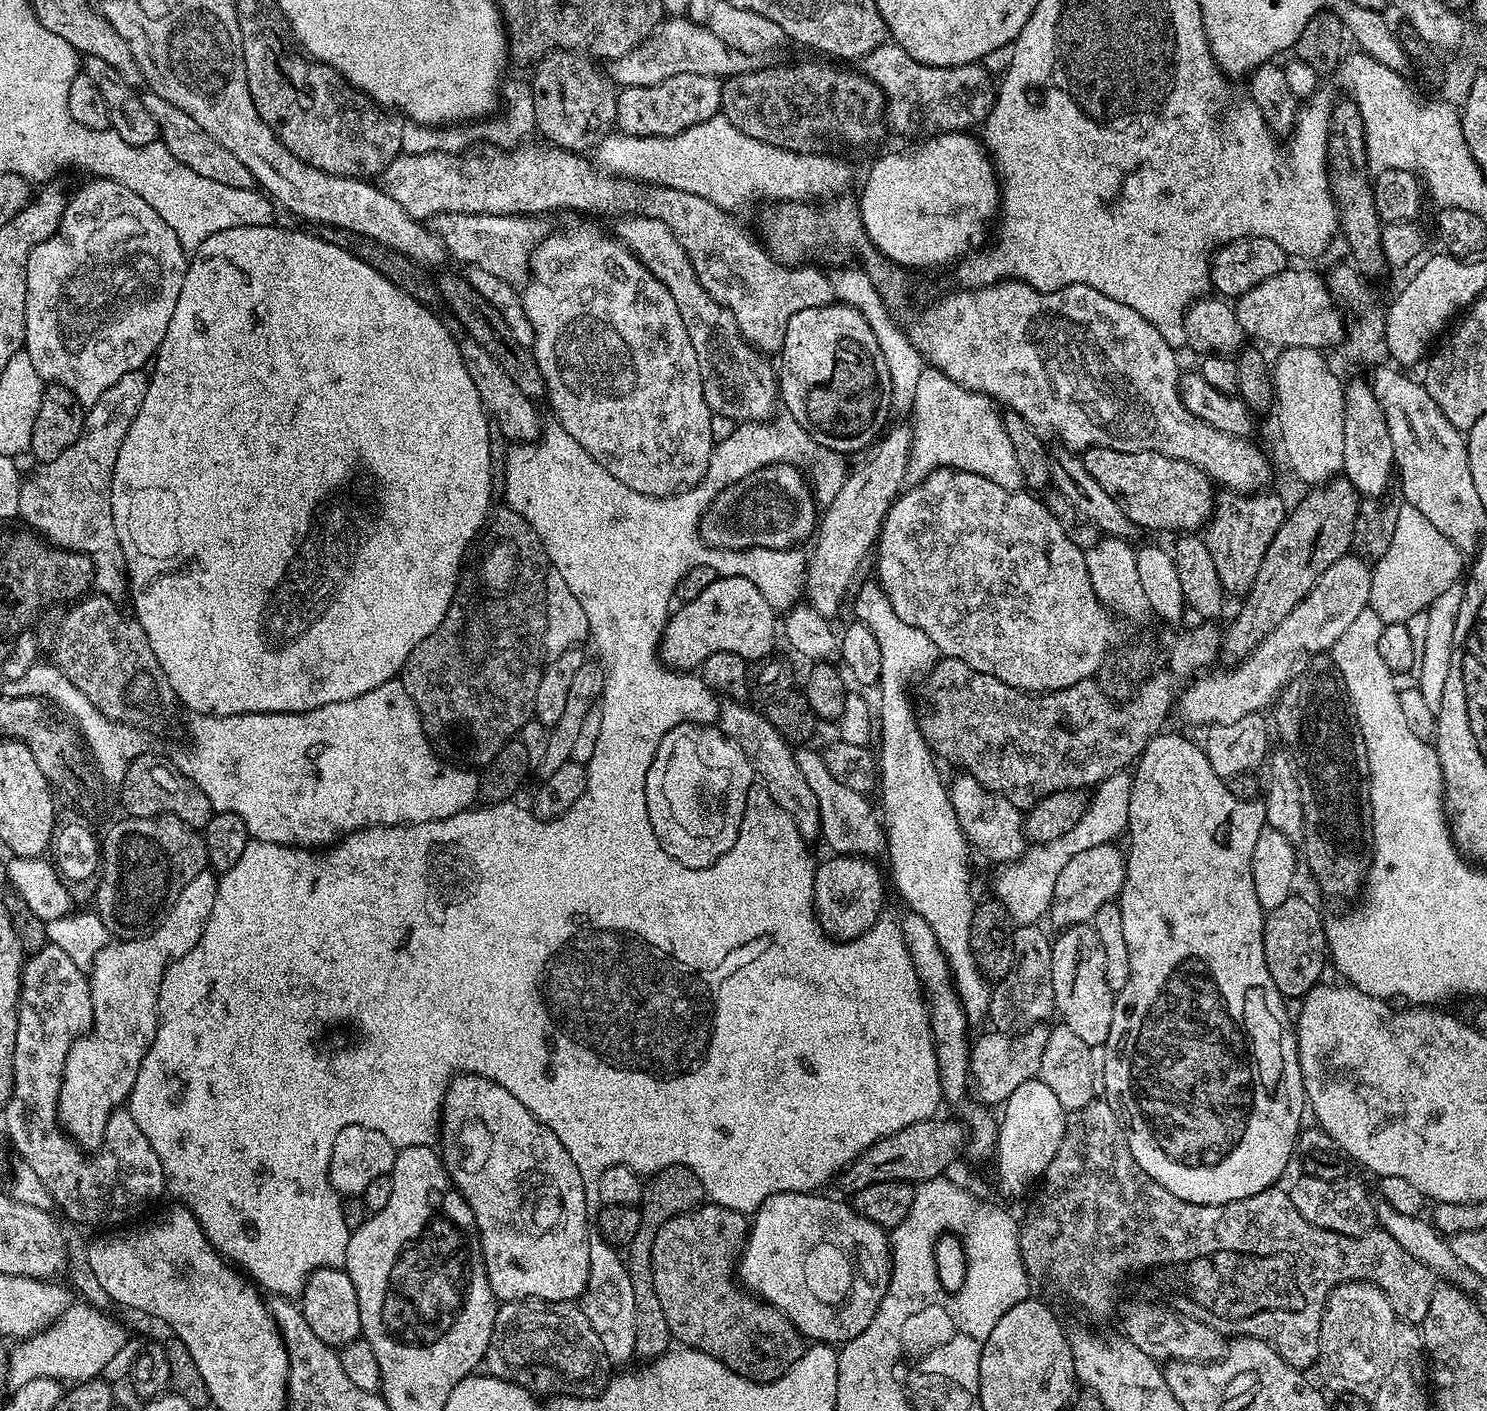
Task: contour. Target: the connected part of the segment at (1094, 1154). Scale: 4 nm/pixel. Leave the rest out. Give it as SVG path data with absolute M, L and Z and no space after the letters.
M1094 1099L1086 1106L1082 1106L1082 1110L1067 1113L1067 1118L1066 1130L1062 1134L1062 1146L1058 1146L1058 1154L1054 1154L1054 1162L1050 1162L1050 1166L1044 1171L1043 1177L1035 1189L1035 1191L1037 1190L1036 1201L1029 1206L1024 1220L1022 1216L1020 1224L1022 1262L1024 1269L1028 1271L1028 1275L1033 1281L1049 1280L1050 1283L1057 1284L1078 1307L1085 1308L1086 1311L1093 1312L1096 1316L1108 1316L1112 1312L1112 1303L1116 1300L1116 1283L1119 1282L1120 1276L1141 1276L1142 1279L1149 1280L1162 1295L1169 1296L1169 1298L1164 1298L1171 1301L1175 1311L1185 1316L1193 1316L1198 1322L1218 1330L1226 1338L1253 1336L1264 1340L1287 1364L1301 1370L1308 1370L1312 1363L1315 1365L1319 1361L1322 1314L1328 1296L1337 1284L1349 1280L1363 1280L1369 1284L1375 1284L1388 1295L1390 1306L1401 1321L1417 1326L1423 1325L1426 1314L1430 1310L1430 1298L1437 1287L1432 1281L1434 1273L1427 1265L1416 1260L1404 1250L1390 1233L1373 1230L1366 1233L1365 1236L1343 1236L1337 1232L1322 1230L1318 1226L1306 1222L1306 1218L1302 1218L1302 1214L1298 1214L1287 1191L1283 1187L1280 1189L1280 1186L1267 1188L1245 1200L1231 1200L1225 1204L1192 1204L1189 1200L1174 1198L1174 1194L1170 1194L1170 1190L1166 1190L1166 1186L1154 1182L1154 1178L1150 1178L1150 1174L1146 1174L1146 1170L1142 1170L1142 1166L1138 1166L1138 1162L1134 1162L1134 1154L1130 1154L1128 1137L1122 1127L1121 1117L1107 1099Z

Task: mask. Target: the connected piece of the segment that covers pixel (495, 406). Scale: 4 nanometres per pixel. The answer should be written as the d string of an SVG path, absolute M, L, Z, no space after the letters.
M471 338L464 340L459 343L463 365L466 366L466 372L473 379L479 401L482 402L485 412L488 413L493 423L501 426L507 441L531 443L533 440L539 439L542 431L542 419L540 420L536 410L537 405L528 396L522 394L518 386L515 386L514 382L506 376L502 366L499 366L498 362L482 349L482 346Z

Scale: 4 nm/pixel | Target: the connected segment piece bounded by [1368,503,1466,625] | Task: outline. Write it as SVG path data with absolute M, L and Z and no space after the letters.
M1403 503L1395 523L1389 549L1375 561L1370 582L1368 607L1386 624L1402 624L1411 616L1423 613L1438 598L1438 594L1457 583L1466 568L1466 560L1437 528L1414 506Z

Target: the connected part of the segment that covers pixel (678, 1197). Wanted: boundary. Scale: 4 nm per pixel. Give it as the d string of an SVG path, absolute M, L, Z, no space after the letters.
M681 1164L663 1168L644 1185L644 1193L638 1205L640 1209L638 1234L634 1234L634 1238L628 1243L626 1263L630 1274L630 1286L634 1286L635 1355L645 1356L643 1358L645 1361L651 1362L656 1357L664 1355L673 1343L670 1326L666 1326L666 1314L662 1314L662 1306L658 1303L658 1294L654 1290L654 1270L652 1269L654 1238L667 1220L680 1215L685 1210L697 1207L704 1199L702 1182L698 1182L694 1170Z

